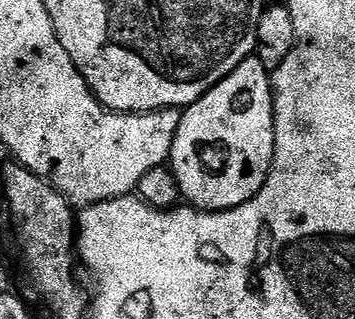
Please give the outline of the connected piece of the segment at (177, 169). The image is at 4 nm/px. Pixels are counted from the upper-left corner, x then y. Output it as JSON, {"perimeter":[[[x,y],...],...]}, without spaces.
{"perimeter":[[[256,55],[247,57],[234,72],[226,75],[226,79],[219,81],[210,92],[202,95],[202,99],[198,99],[193,105],[187,106],[180,114],[178,131],[174,135],[174,147],[172,148],[170,158],[170,168],[172,174],[178,179],[181,198],[193,209],[202,209],[206,213],[224,213],[228,209],[242,207],[250,199],[254,199],[258,195],[258,191],[262,191],[262,187],[270,175],[274,151],[276,150],[276,102],[274,100],[270,69],[268,73],[267,67],[258,58],[259,56]]]}

